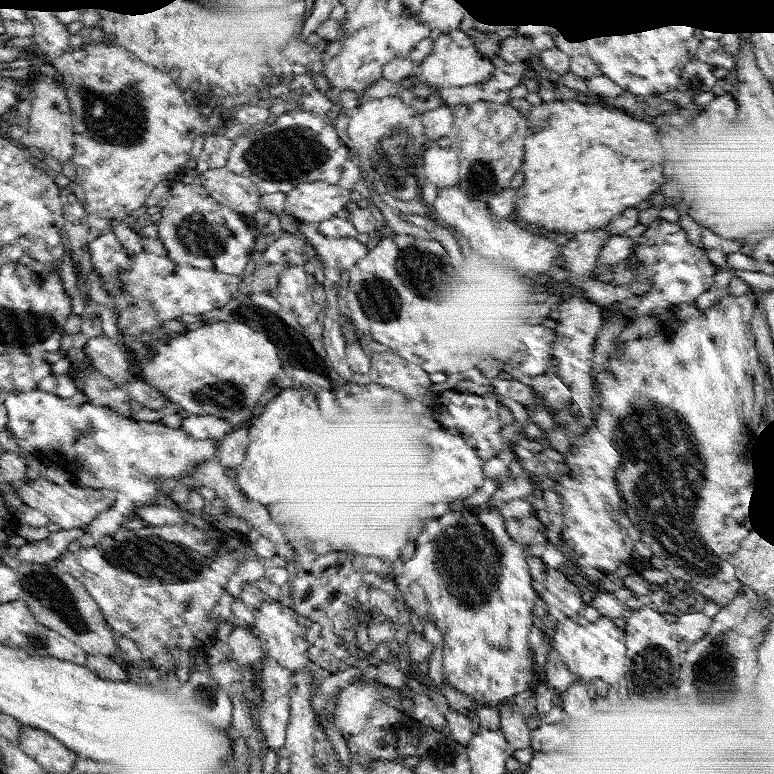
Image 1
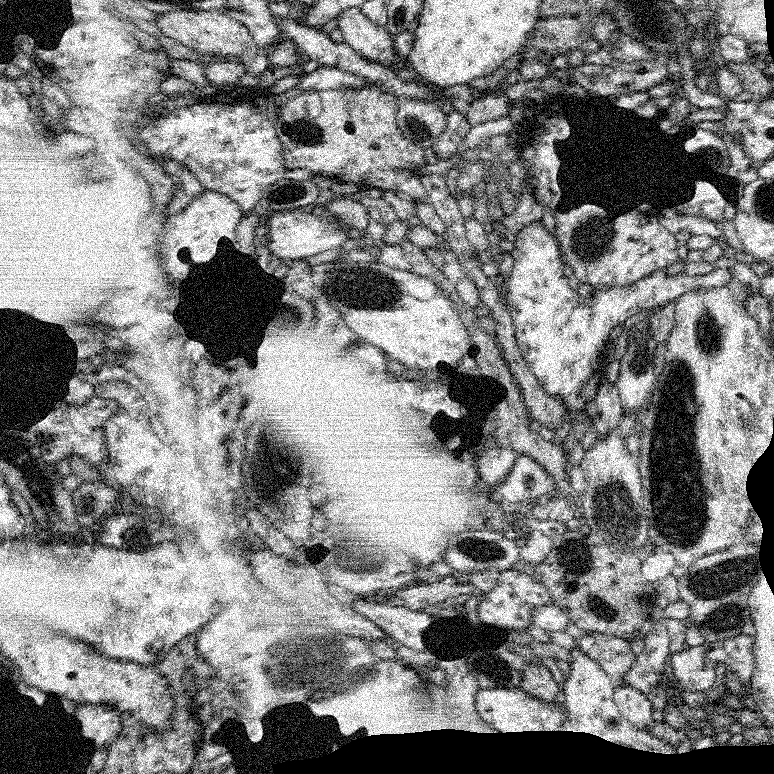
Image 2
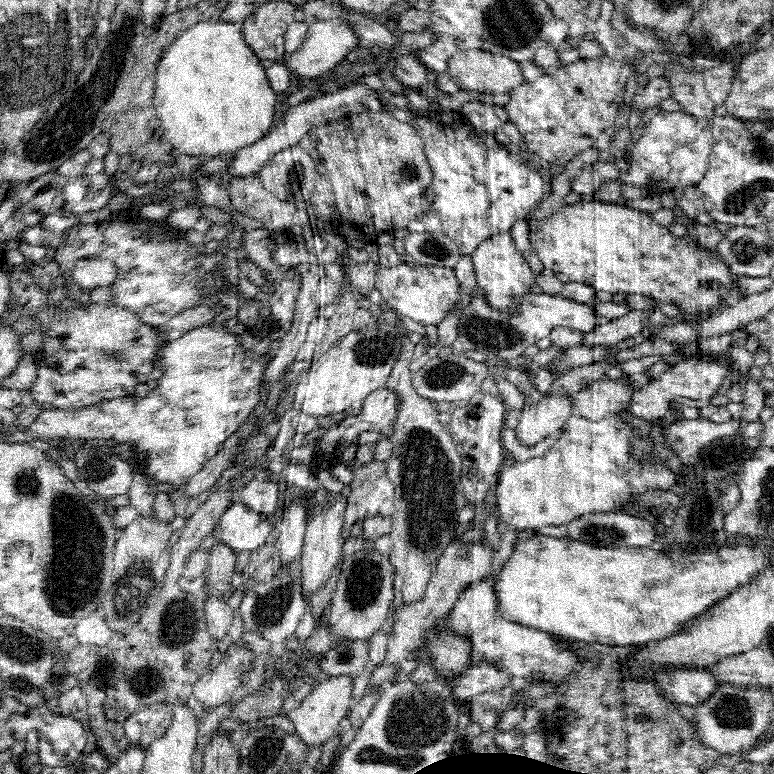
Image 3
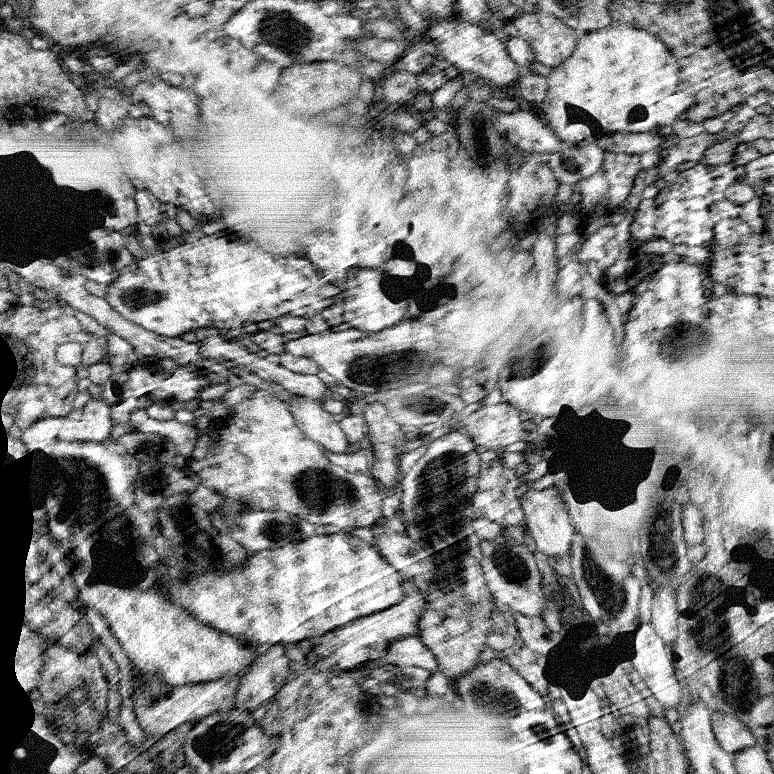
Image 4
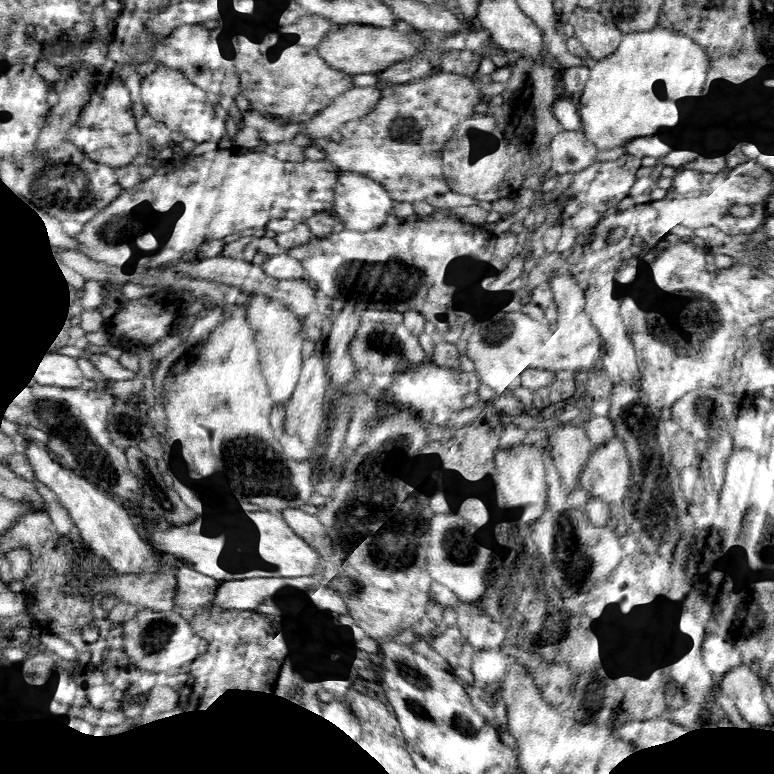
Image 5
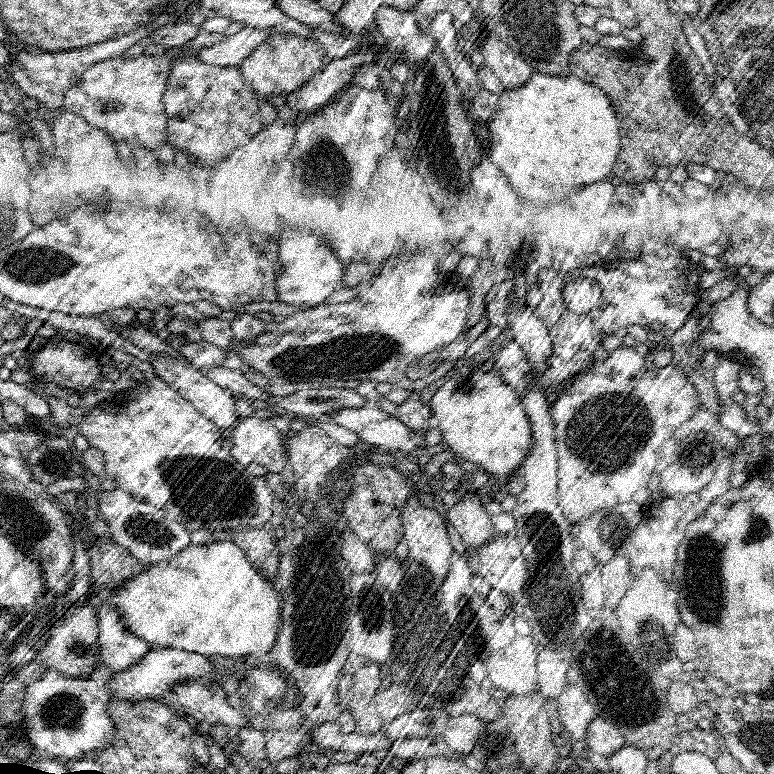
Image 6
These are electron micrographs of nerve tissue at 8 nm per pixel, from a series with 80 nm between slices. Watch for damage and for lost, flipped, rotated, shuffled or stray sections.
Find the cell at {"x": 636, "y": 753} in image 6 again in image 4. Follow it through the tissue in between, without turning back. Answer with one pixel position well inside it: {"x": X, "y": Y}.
{"x": 752, "y": 765}

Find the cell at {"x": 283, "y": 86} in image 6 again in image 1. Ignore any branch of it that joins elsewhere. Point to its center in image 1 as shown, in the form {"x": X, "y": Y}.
{"x": 314, "y": 203}

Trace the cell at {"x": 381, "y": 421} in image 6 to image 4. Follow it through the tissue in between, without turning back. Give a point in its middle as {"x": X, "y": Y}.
{"x": 495, "y": 424}

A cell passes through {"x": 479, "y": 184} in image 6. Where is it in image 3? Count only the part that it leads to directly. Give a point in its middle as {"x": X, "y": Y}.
{"x": 290, "y": 176}

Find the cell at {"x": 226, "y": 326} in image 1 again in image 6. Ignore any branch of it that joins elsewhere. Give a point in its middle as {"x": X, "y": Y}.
{"x": 106, "y": 256}

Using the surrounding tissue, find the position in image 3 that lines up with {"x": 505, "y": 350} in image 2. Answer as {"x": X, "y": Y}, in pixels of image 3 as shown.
{"x": 263, "y": 404}

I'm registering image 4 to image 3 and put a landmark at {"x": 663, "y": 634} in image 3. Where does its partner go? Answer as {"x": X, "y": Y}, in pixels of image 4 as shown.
{"x": 260, "y": 643}

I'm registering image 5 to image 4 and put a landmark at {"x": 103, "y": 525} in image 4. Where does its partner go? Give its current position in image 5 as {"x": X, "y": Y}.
{"x": 83, "y": 446}

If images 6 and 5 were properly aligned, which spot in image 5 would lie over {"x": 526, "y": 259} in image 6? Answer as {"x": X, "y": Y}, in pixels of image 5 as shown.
{"x": 556, "y": 212}

